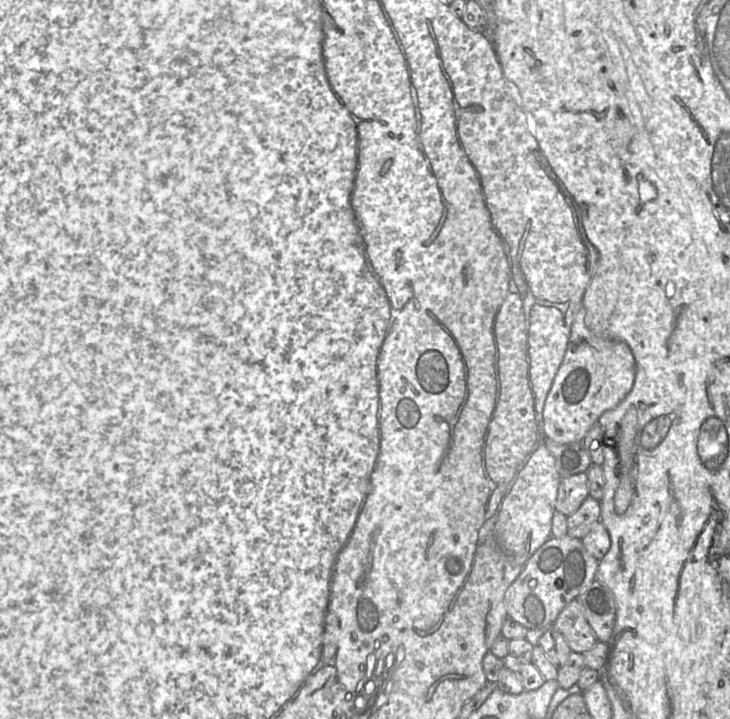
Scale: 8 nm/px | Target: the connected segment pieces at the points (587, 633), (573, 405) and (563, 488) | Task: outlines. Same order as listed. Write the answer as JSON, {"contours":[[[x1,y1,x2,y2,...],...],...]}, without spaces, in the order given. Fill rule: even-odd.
{"contours":[[[577,599,569,602,559,613,553,628,564,636,571,650,576,653,585,653,598,642]],[[581,306,575,314,563,362,552,382,543,408,543,428,551,443,581,442,600,416,617,406,632,390,636,363,622,341,599,337,585,323]],[[577,473,560,480,555,510,563,515,573,514,589,497,588,478,586,473]]]}

